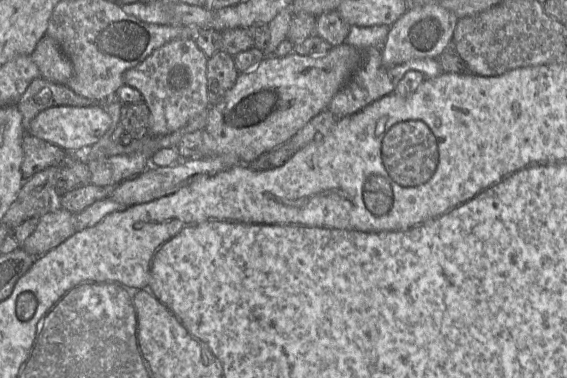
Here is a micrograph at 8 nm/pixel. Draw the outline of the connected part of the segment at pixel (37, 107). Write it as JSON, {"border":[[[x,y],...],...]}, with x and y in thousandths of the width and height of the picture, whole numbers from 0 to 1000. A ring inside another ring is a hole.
{"border":[[[67,204],[60,209],[53,225],[48,230],[44,246],[37,254],[34,267],[30,270],[30,283],[34,294],[39,302],[39,331],[44,347],[49,349],[53,328],[56,317],[74,294],[86,288],[90,283],[101,283],[101,280],[129,280],[129,283],[153,283],[166,278],[168,272],[180,272],[180,270],[169,270],[162,262],[150,259],[143,251],[134,249],[131,241],[127,241],[122,230],[116,225],[108,225],[102,220],[90,217],[86,212],[81,212],[74,204]]]}

